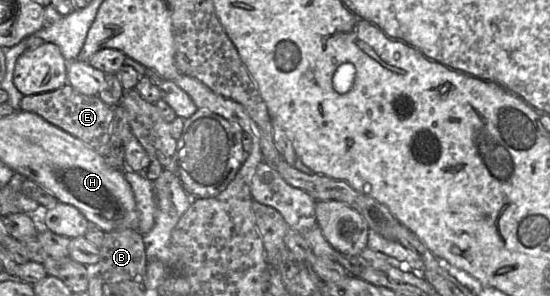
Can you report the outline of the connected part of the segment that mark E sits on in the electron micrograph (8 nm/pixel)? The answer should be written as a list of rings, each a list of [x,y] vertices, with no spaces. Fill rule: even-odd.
[[[71,85],[50,92],[23,96],[20,109],[39,115],[49,123],[82,140],[102,156],[109,154],[110,127],[115,106],[105,104],[98,95],[85,95]]]

